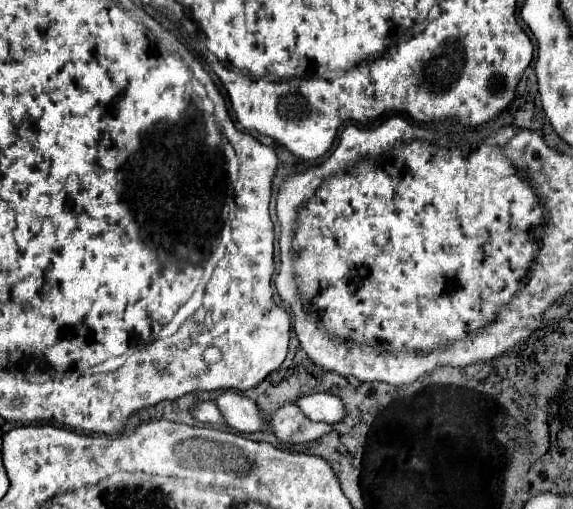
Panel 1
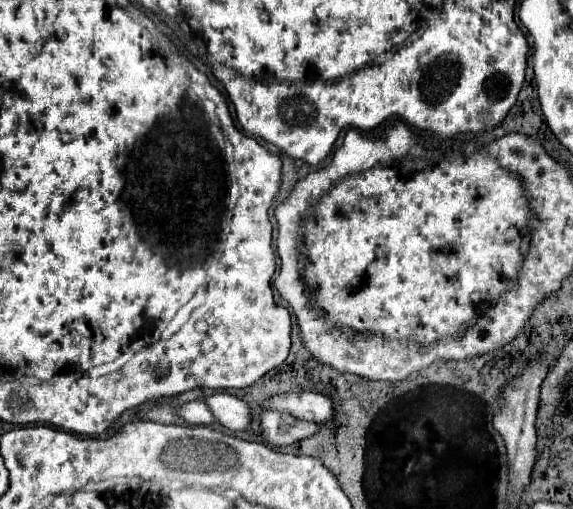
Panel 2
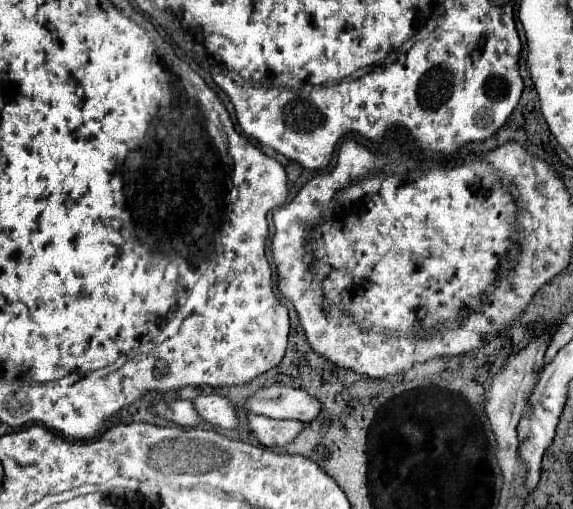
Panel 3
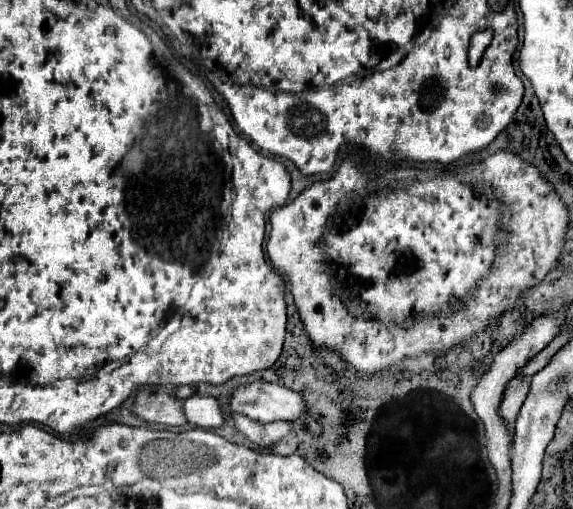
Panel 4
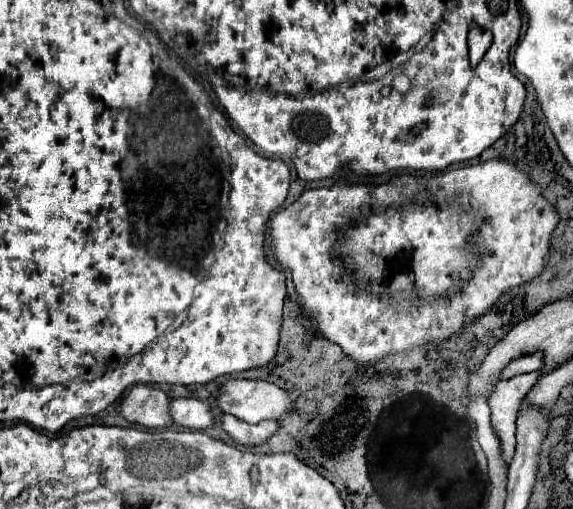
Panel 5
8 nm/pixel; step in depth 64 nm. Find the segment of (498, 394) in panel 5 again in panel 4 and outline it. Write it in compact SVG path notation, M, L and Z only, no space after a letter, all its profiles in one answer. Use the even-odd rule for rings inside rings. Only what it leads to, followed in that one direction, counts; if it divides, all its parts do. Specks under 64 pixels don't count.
M518 376L518 378L510 380L502 392L502 402L500 402L498 414L504 420L510 434L514 434L514 422L516 422L516 416L520 412L522 402L528 396L528 392L530 392L530 376Z

